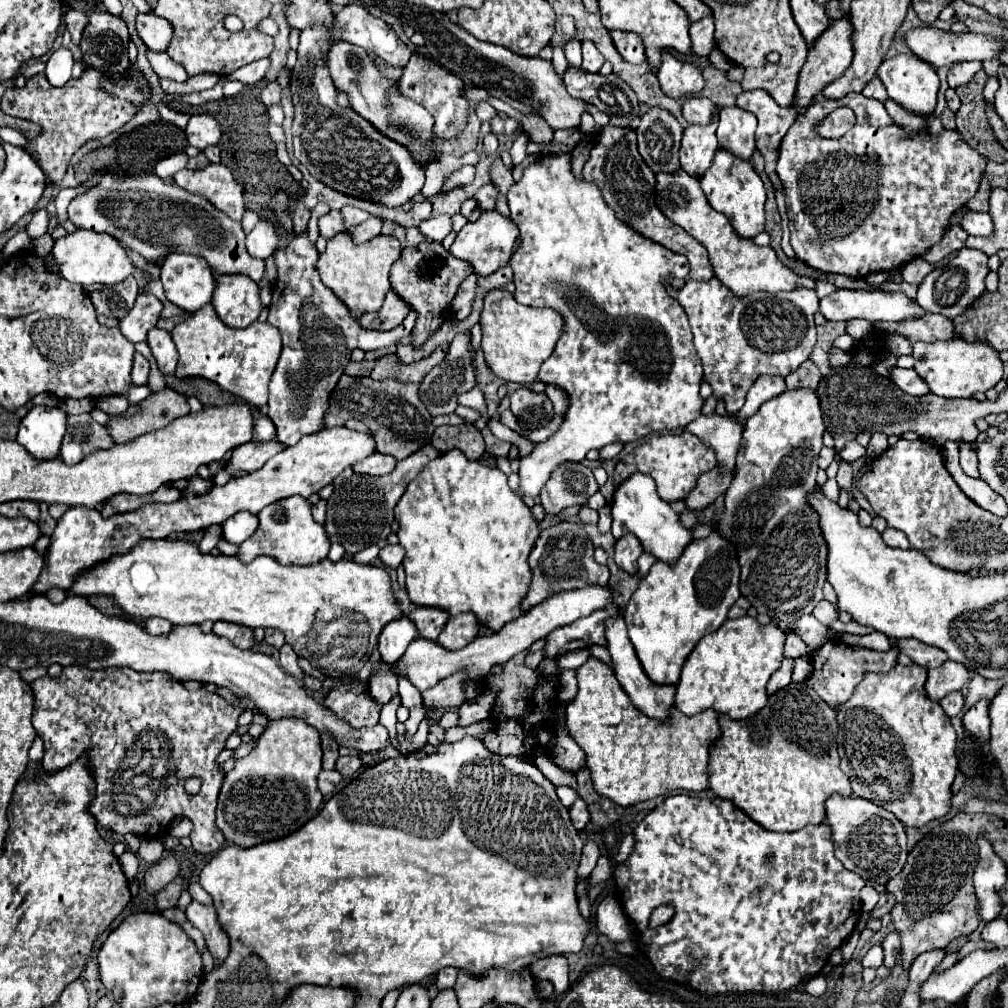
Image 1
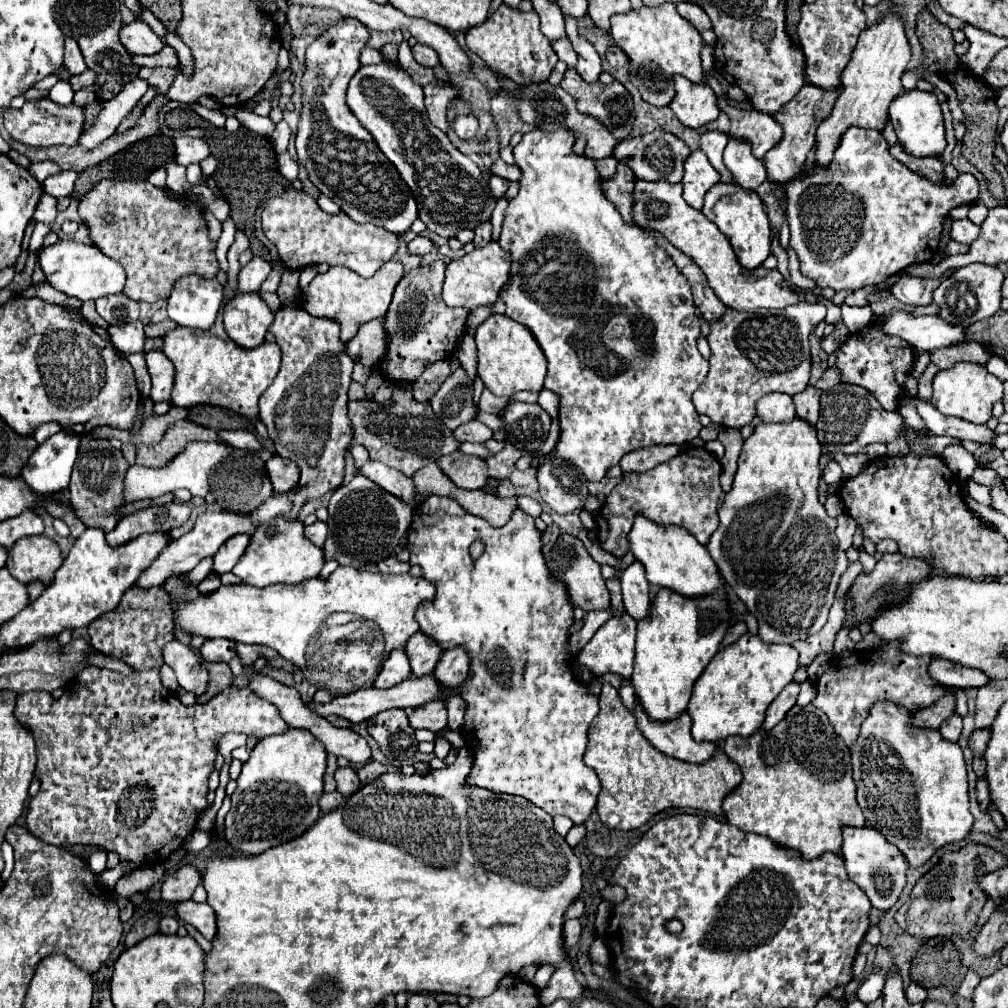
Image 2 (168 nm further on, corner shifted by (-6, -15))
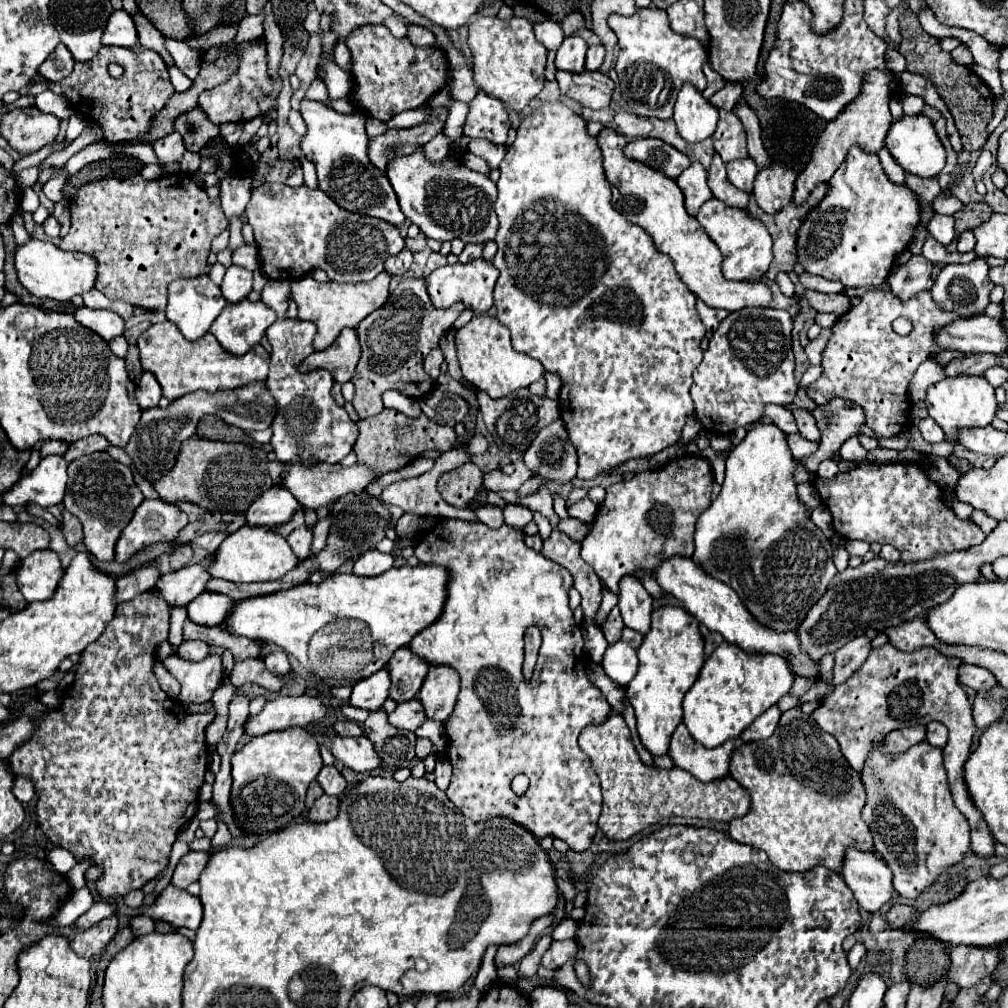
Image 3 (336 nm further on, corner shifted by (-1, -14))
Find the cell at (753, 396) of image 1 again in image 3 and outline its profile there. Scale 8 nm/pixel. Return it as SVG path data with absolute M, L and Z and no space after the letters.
M767 404L767 406L765 406L765 416L767 416L775 426L779 426L783 432L787 432L787 434L795 434L795 432L797 432L793 414L791 414L787 408L783 408L783 406L779 406L779 404Z

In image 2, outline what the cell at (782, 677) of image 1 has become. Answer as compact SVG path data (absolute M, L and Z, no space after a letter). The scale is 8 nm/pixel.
M798 683L786 685L784 691L770 703L770 707L766 711L766 719L762 723L762 729L772 729L776 723L780 723L784 719L784 715L796 705L798 693L800 693L800 685Z

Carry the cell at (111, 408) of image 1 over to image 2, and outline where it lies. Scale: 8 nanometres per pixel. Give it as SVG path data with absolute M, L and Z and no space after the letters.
M148 351L146 365L148 365L148 373L152 377L150 399L154 403L168 401L172 385L174 385L174 365L162 355L162 351Z

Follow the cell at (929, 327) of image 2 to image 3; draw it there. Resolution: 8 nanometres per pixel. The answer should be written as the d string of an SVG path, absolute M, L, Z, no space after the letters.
M981 314L981 316L971 316L971 318L959 318L951 322L949 326L939 328L935 332L935 344L941 350L957 350L963 354L981 354L981 352L1001 354L1007 348L1007 334L1003 334L1003 326L999 318L989 318Z

